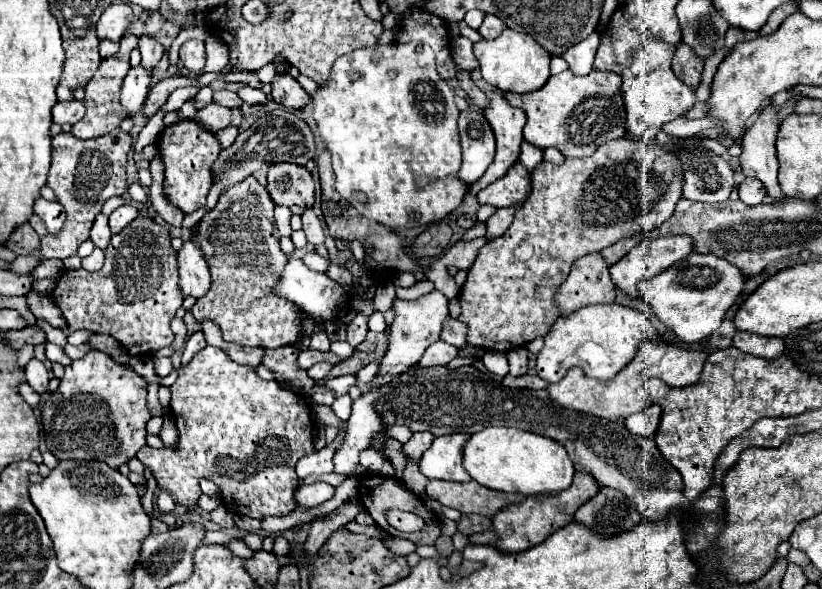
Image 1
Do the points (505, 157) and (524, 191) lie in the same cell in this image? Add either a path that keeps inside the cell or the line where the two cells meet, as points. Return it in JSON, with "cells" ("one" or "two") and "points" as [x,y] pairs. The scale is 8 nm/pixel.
{"cells":"two","points":[[477,196],[479,191],[485,190],[496,180],[503,178],[503,175],[506,175],[506,172],[519,161]]}

